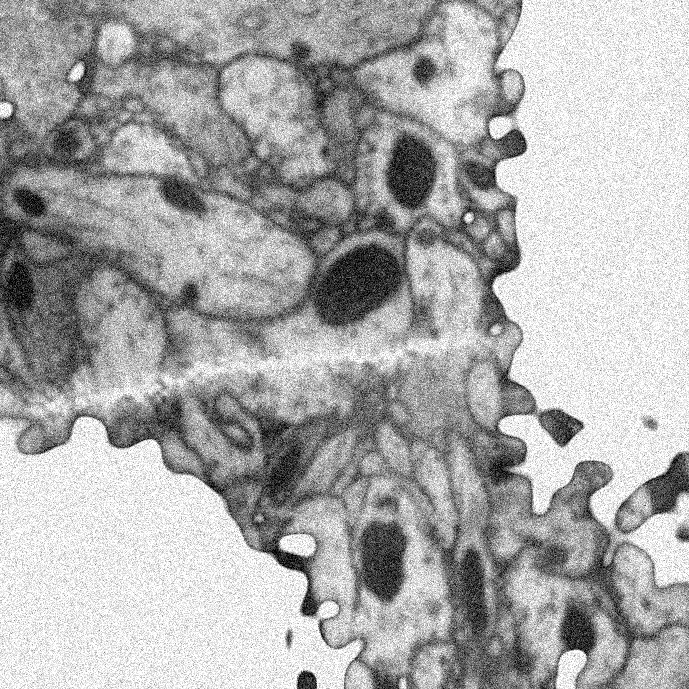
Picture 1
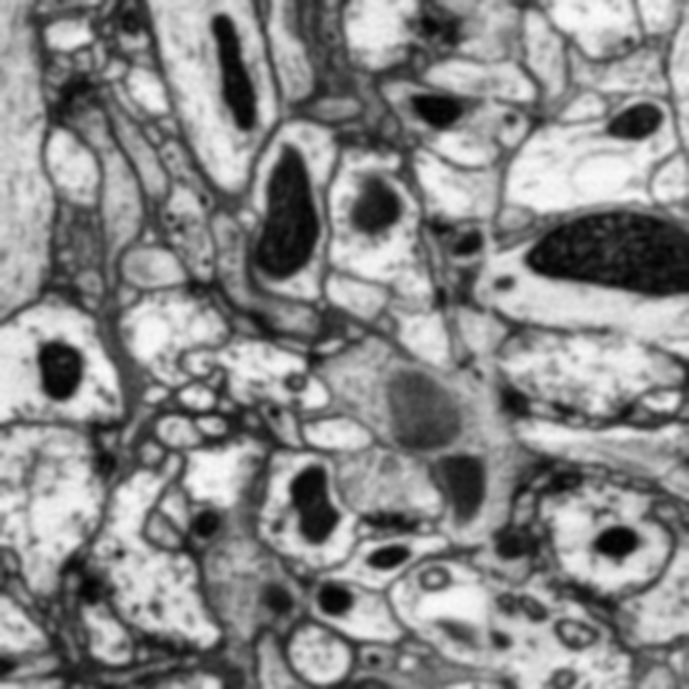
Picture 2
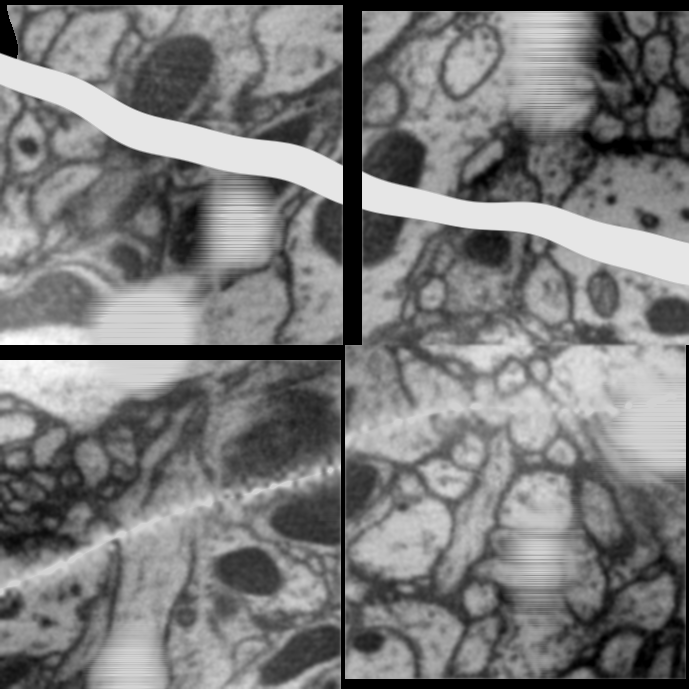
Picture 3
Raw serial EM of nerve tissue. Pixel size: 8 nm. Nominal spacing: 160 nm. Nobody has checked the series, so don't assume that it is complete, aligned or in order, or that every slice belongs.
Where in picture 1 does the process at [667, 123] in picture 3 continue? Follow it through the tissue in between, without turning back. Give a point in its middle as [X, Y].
[284, 115]

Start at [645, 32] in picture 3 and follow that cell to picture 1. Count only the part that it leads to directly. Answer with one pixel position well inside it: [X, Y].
[116, 42]

